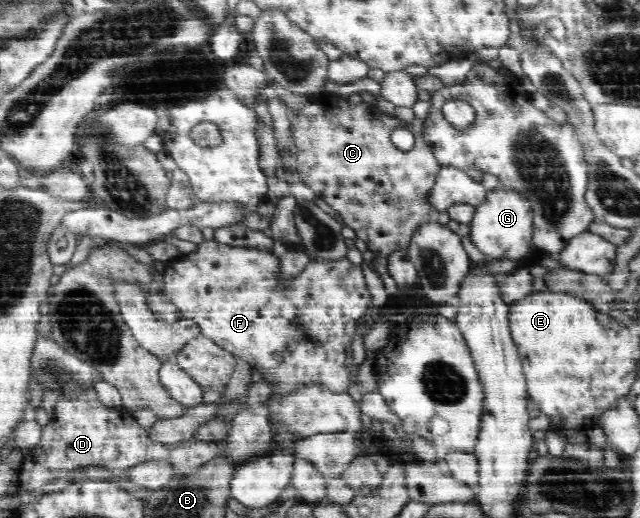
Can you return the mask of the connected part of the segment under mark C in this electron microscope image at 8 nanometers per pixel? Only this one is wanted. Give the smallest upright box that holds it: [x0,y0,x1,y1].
[292,93,441,257]

